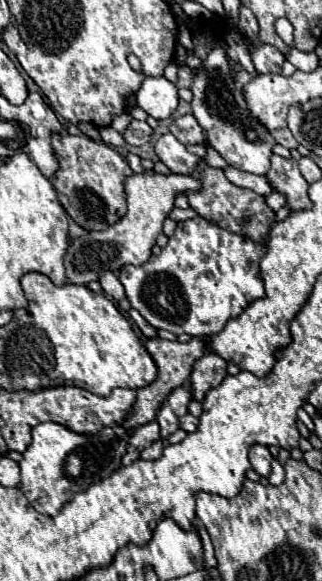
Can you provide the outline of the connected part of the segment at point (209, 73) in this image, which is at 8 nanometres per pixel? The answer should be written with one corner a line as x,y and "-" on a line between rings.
219,47
213,49
207,59
199,59
193,51
185,51
185,65
195,69
193,77
193,117
199,121
199,125
205,129
209,143
213,143
213,149
231,165
241,171
265,175
269,171
269,159
273,155
273,145
275,139
269,133
269,129
259,121
253,119
245,97
241,95
241,89
235,87
229,63
227,63
227,53

